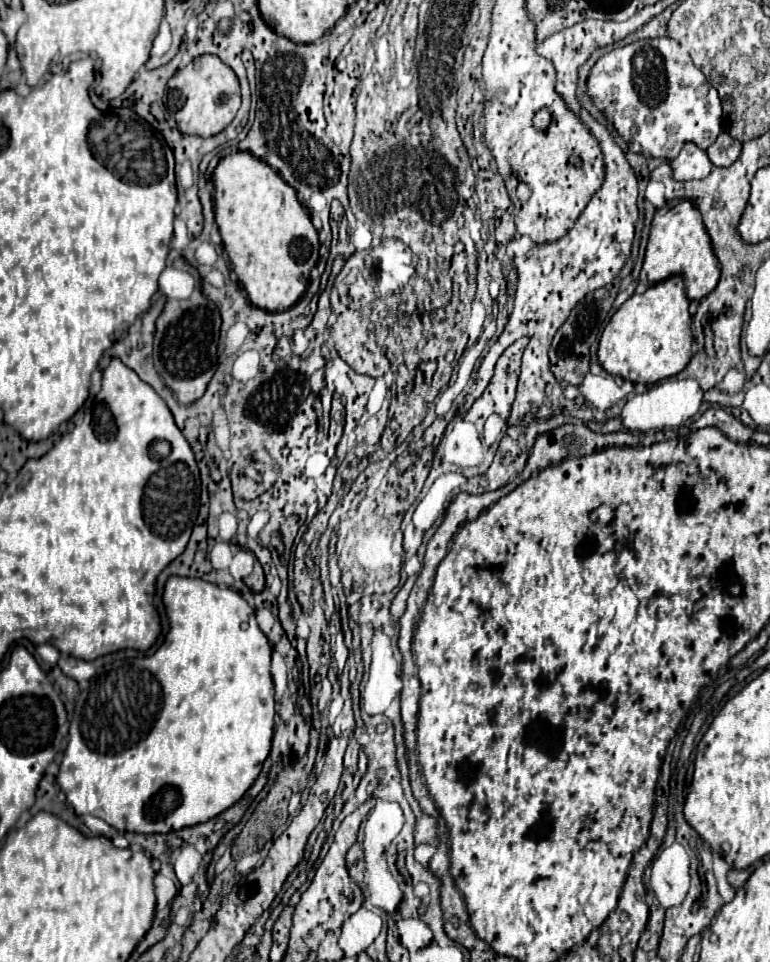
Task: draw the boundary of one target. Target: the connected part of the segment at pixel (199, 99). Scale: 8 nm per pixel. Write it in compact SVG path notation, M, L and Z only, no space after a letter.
M200 55L178 71L166 87L166 109L176 119L180 133L212 137L224 131L240 107L240 85L234 71L216 55Z

